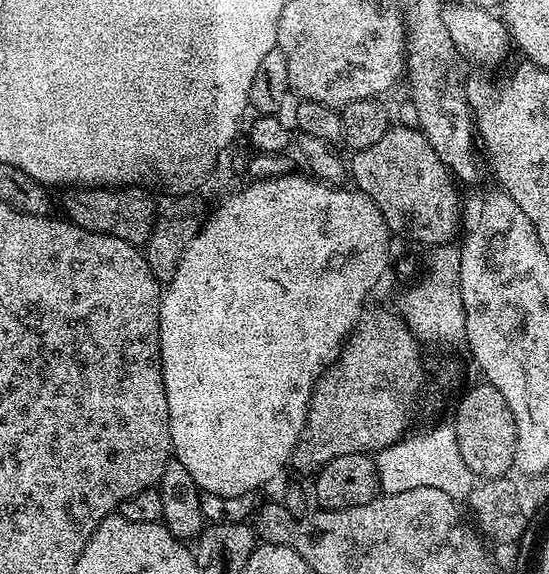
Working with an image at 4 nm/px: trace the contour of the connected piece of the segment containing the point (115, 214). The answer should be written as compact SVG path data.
M94 186L91 188L72 188L64 198L63 217L76 226L99 234L113 234L118 240L126 240L132 246L143 247L147 243L152 225L156 223L157 207L152 207L152 198L147 189L140 186L122 186L109 188Z

